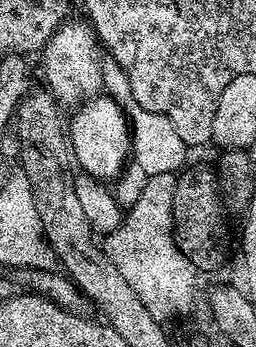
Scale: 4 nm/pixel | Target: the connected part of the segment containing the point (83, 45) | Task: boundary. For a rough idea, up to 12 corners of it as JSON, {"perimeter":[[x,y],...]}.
{"perimeter":[[66,21],[39,57],[62,108],[102,90],[103,51],[92,26]]}

